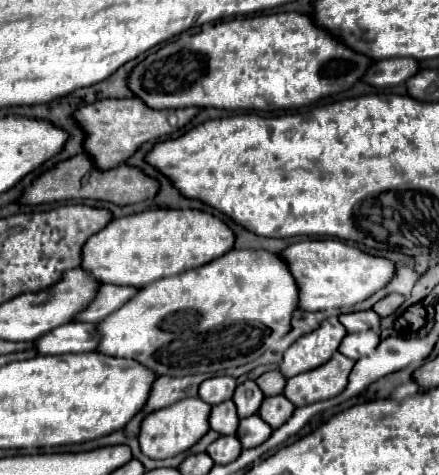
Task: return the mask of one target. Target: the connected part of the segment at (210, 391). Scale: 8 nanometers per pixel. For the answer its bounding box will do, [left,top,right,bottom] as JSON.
[199,376,237,406]

